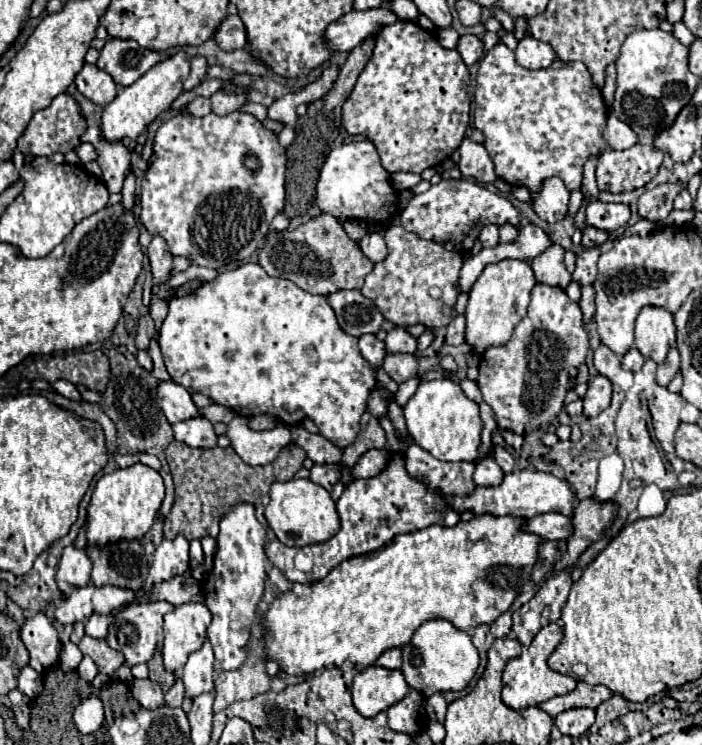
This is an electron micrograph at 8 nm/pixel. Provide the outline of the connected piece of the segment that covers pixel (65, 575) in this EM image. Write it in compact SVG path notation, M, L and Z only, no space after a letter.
M66 546L56 570L56 584L62 594L68 594L68 588L80 588L90 584L92 562L88 560L84 550L74 546Z

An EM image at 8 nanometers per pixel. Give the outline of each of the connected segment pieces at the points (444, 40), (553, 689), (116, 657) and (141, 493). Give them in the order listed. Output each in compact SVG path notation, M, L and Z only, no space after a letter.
M446 28L446 30L438 30L438 42L444 46L444 48L456 48L458 44L458 32L454 28Z
M550 622L540 628L540 632L534 636L532 644L522 650L518 658L508 660L502 676L502 702L510 706L512 710L524 710L528 706L538 706L554 696L568 694L576 688L576 680L568 674L560 674L548 666L548 658L554 652L556 644L562 640L562 626L558 622Z
M84 636L78 648L82 650L82 654L90 656L96 662L100 674L112 676L124 664L124 654L118 650L112 650L106 644L106 640L92 640L90 636Z
M132 464L128 468L118 468L112 474L104 474L92 494L88 506L88 542L90 544L106 544L112 540L132 540L142 538L164 500L164 480L162 476L146 464Z

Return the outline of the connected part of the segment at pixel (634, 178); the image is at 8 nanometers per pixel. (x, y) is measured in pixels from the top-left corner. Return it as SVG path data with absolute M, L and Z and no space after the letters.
M638 142L628 150L606 150L596 168L596 182L606 192L630 192L646 186L658 172L664 152L652 142Z

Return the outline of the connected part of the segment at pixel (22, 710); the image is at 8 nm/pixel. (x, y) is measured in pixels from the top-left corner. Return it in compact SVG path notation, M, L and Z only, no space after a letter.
M12 690L8 694L8 698L12 700L12 712L14 712L14 720L18 728L28 728L28 718L30 718L30 704L32 700L22 694L20 690Z

